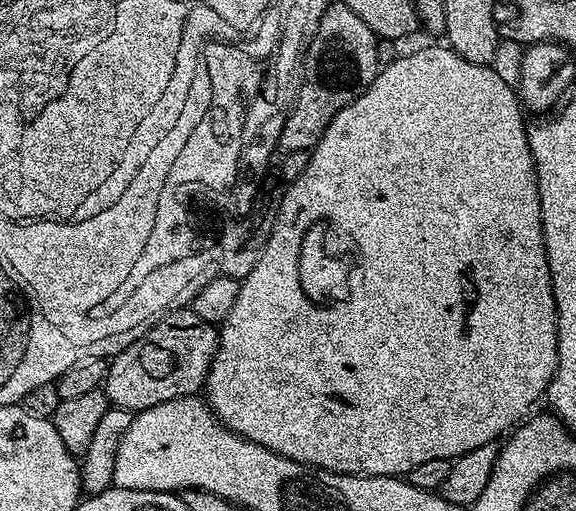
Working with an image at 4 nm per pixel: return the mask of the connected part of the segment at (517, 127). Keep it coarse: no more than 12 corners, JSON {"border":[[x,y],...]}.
{"border":[[381,67],[206,403],[310,468],[499,441],[556,372],[517,89]]}

